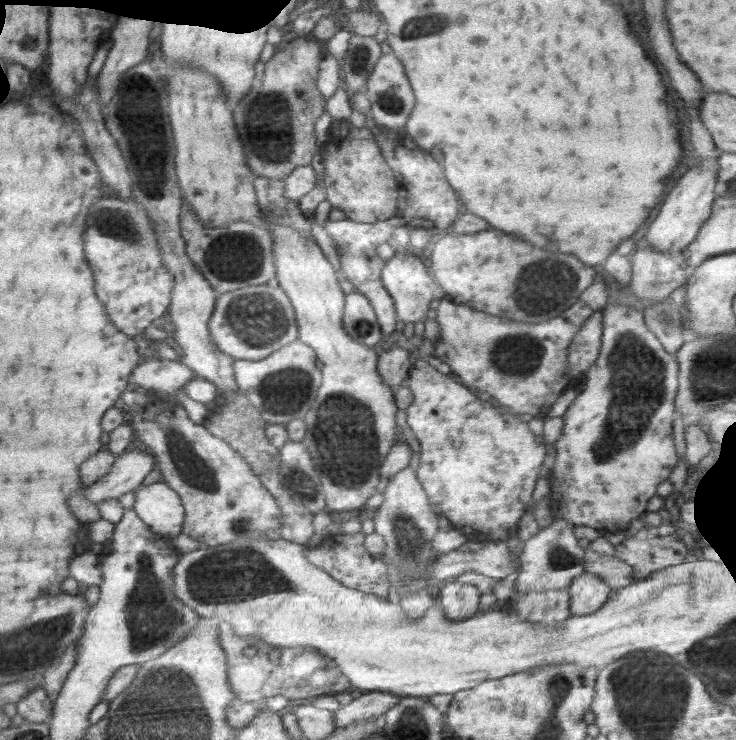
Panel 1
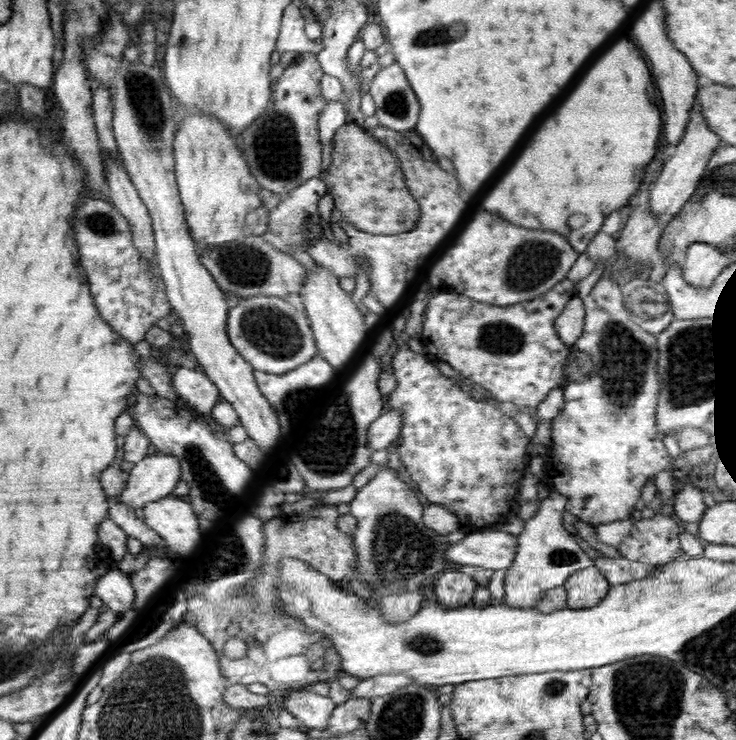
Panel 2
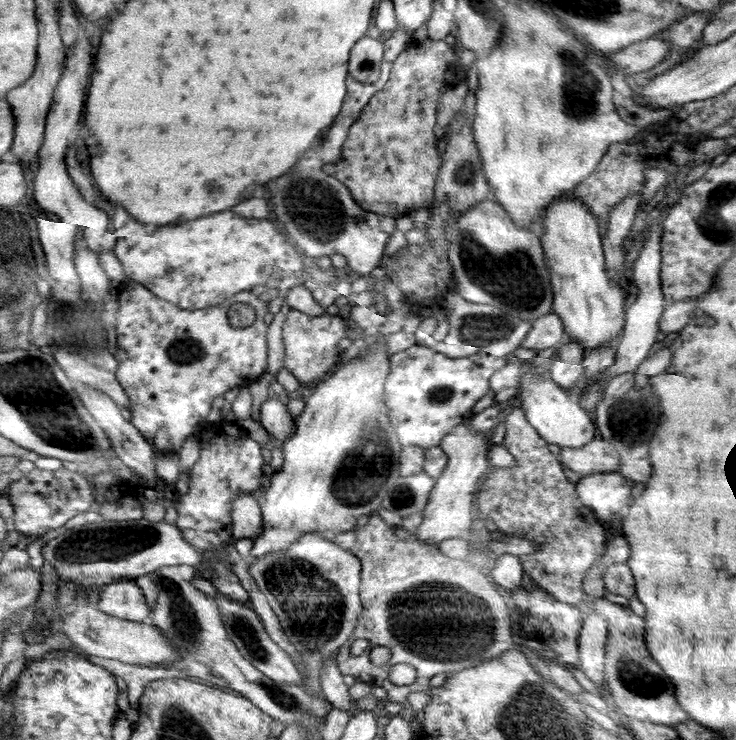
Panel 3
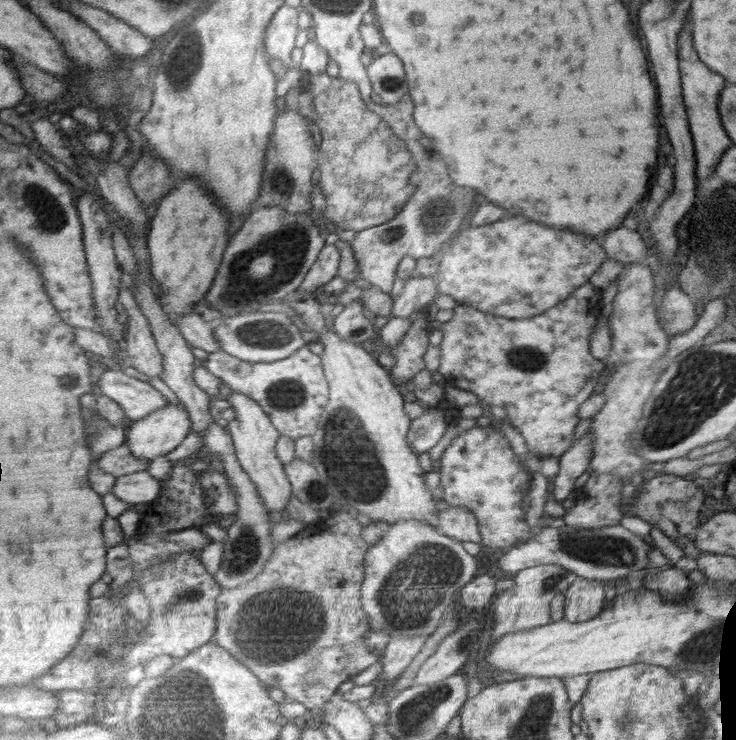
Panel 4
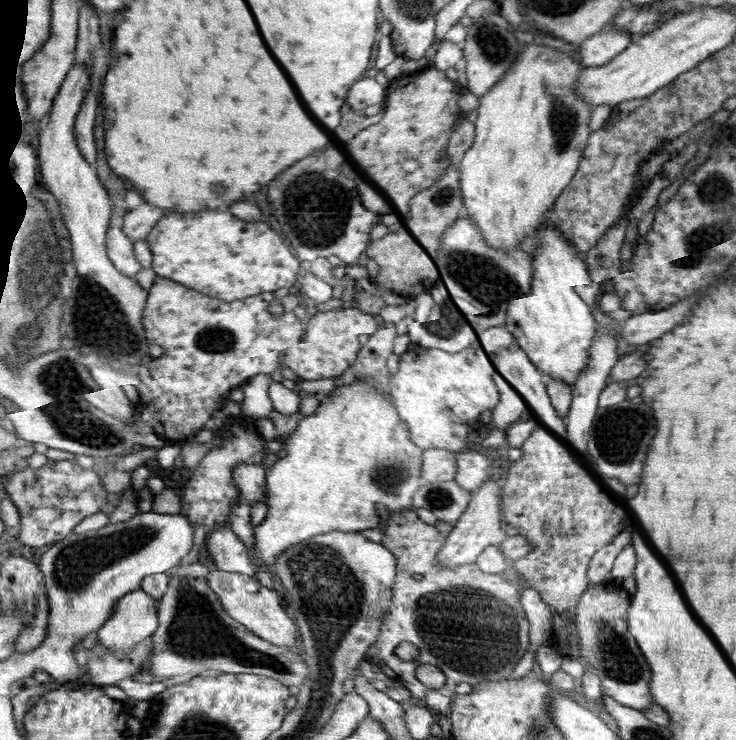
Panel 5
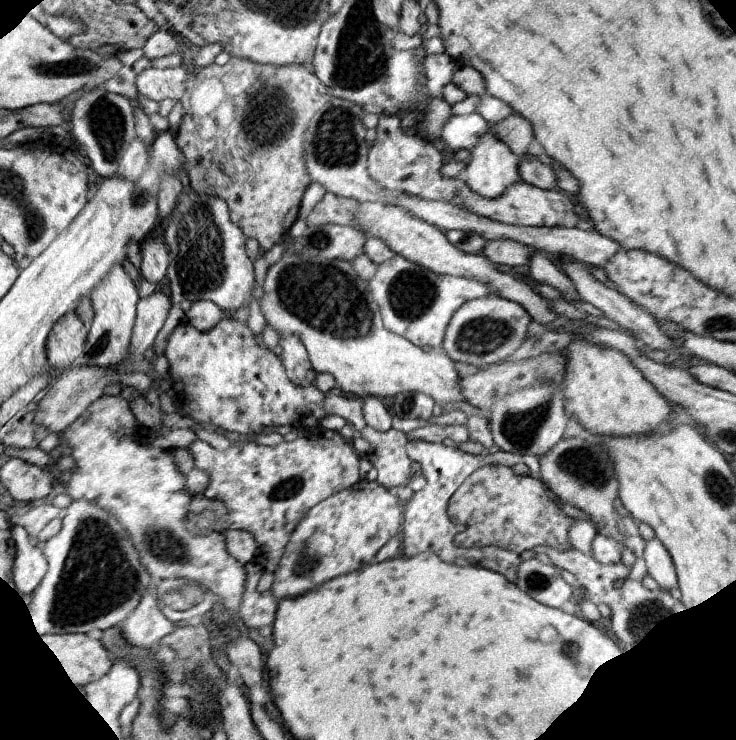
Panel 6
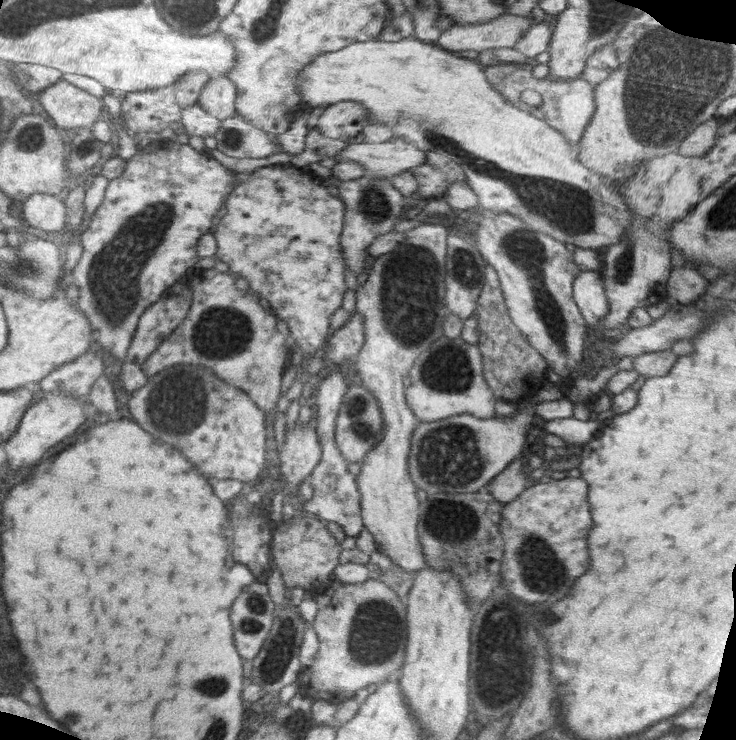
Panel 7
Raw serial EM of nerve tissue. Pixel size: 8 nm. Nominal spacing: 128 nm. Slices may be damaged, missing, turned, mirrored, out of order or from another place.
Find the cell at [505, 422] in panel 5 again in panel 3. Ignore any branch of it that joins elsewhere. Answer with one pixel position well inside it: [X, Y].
[505, 382]

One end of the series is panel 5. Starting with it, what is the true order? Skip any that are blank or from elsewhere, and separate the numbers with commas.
5, 3, 4, 6, 2, 1, 7

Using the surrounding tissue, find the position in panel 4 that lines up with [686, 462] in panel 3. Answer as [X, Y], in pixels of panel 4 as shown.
[44, 467]

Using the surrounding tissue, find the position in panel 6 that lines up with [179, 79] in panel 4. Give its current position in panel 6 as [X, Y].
[703, 462]

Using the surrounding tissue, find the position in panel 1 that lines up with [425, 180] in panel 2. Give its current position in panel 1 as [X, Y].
[410, 168]

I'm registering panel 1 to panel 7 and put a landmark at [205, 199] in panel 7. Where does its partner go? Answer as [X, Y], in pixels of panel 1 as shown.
[564, 482]

